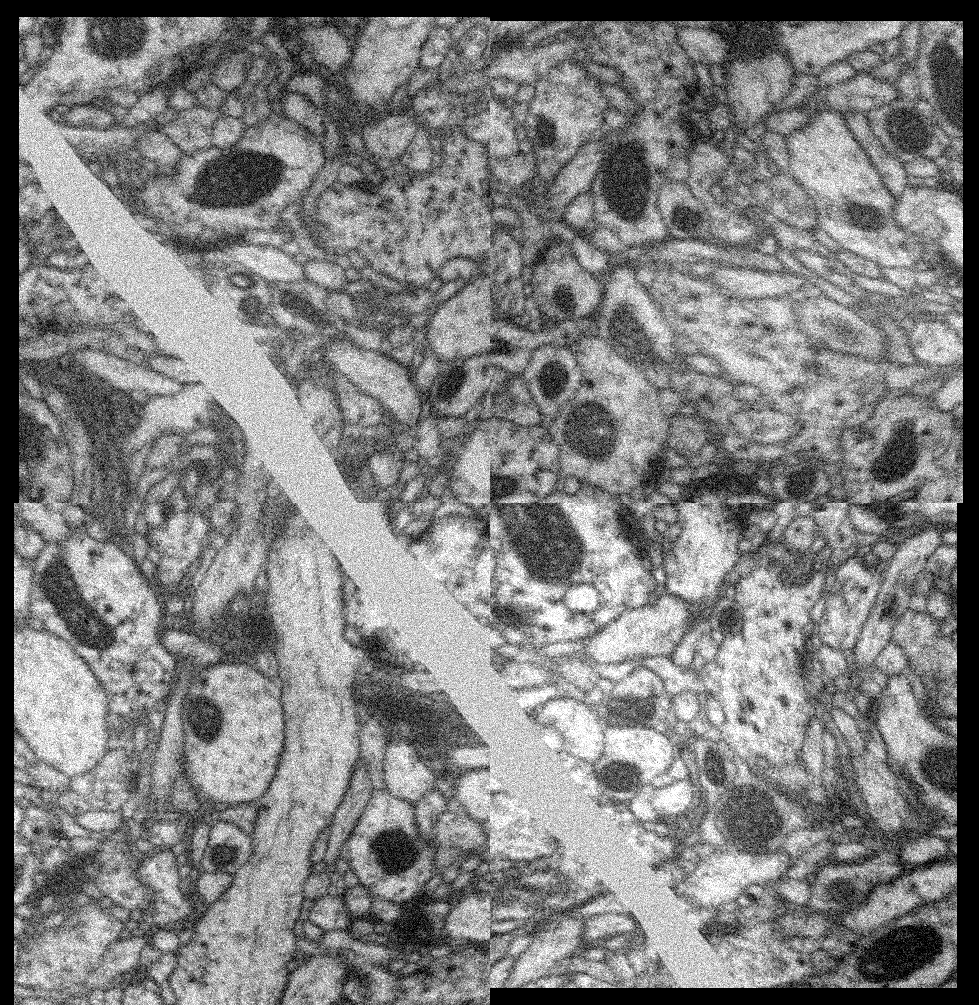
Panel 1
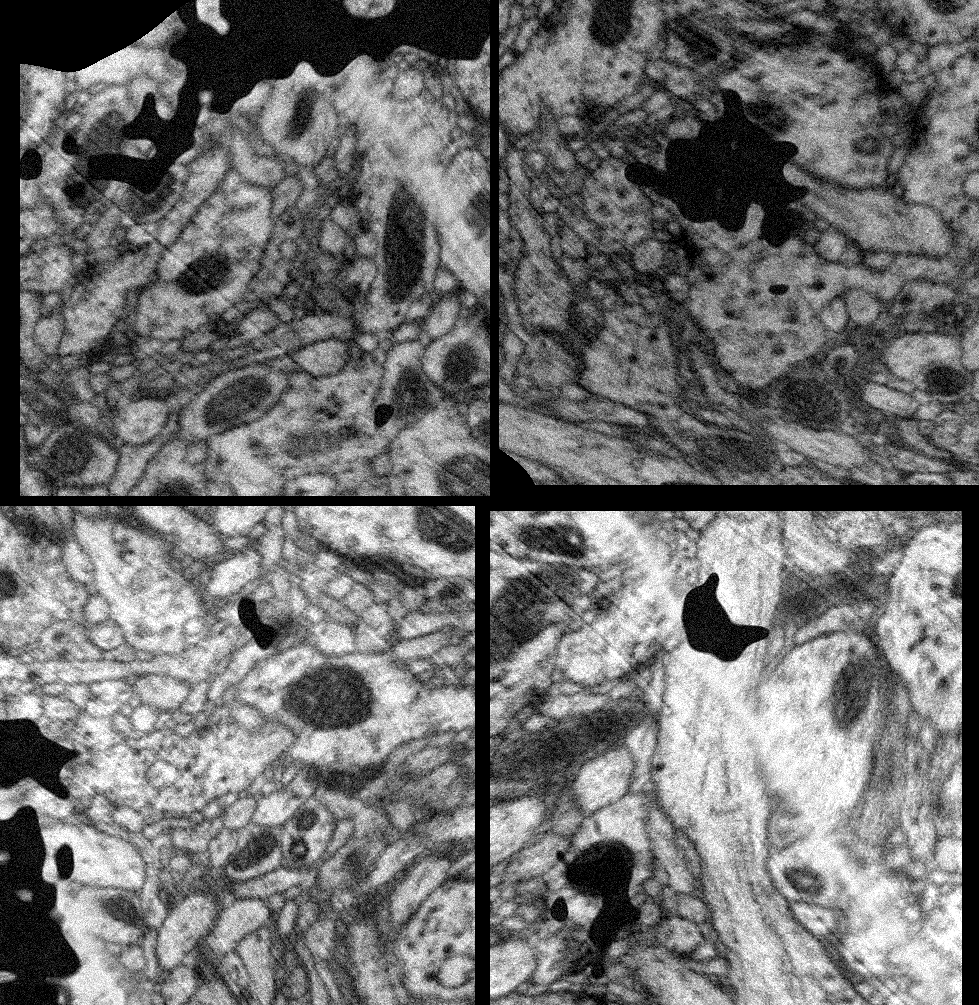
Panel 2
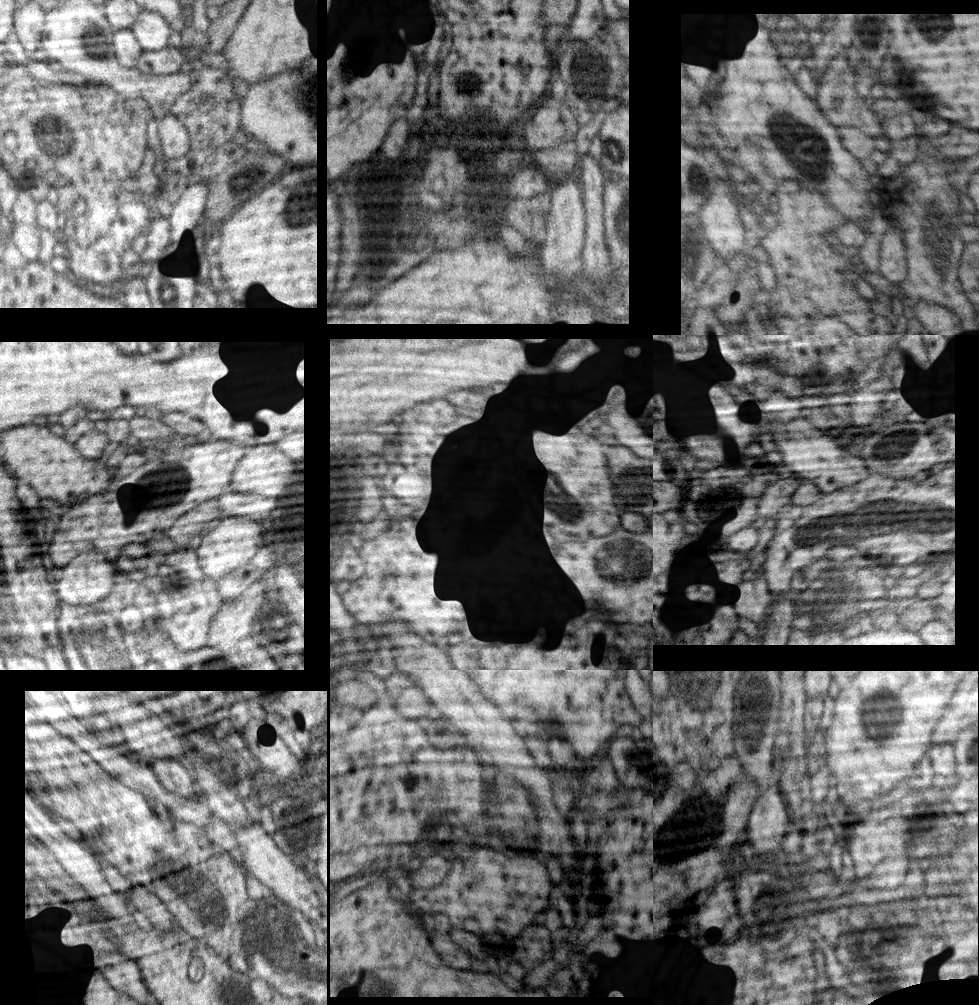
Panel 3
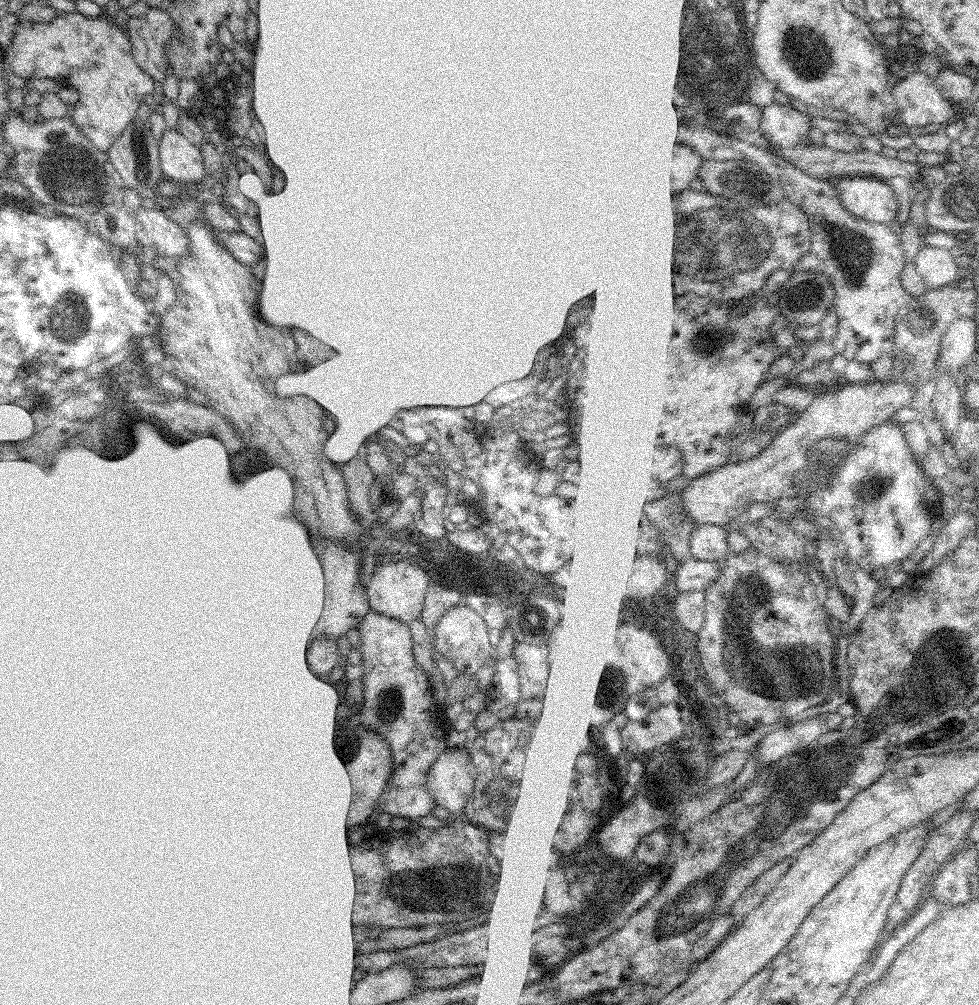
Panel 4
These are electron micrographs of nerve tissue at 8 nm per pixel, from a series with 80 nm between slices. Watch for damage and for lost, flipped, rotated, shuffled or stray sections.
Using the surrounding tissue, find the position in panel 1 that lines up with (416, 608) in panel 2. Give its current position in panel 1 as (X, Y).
(153, 107)

